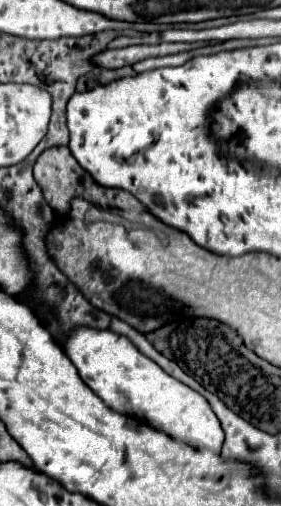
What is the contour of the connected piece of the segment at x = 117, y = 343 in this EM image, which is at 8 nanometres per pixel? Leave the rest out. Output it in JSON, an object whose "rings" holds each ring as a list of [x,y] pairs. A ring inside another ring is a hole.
{"rings":[[[77,328],[65,342],[65,352],[77,366],[83,382],[113,410],[145,420],[177,440],[185,440],[193,448],[209,448],[221,452],[223,430],[209,402],[183,382],[169,376],[151,358],[141,354],[127,336],[107,332],[91,332]]]}

